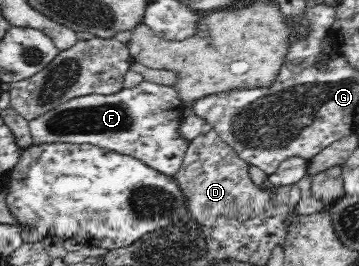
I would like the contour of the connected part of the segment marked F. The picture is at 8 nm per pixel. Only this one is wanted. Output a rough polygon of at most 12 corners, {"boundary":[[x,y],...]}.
{"boundary":[[142,81],[29,121],[34,145],[92,144],[168,176],[189,143],[174,87]]}

